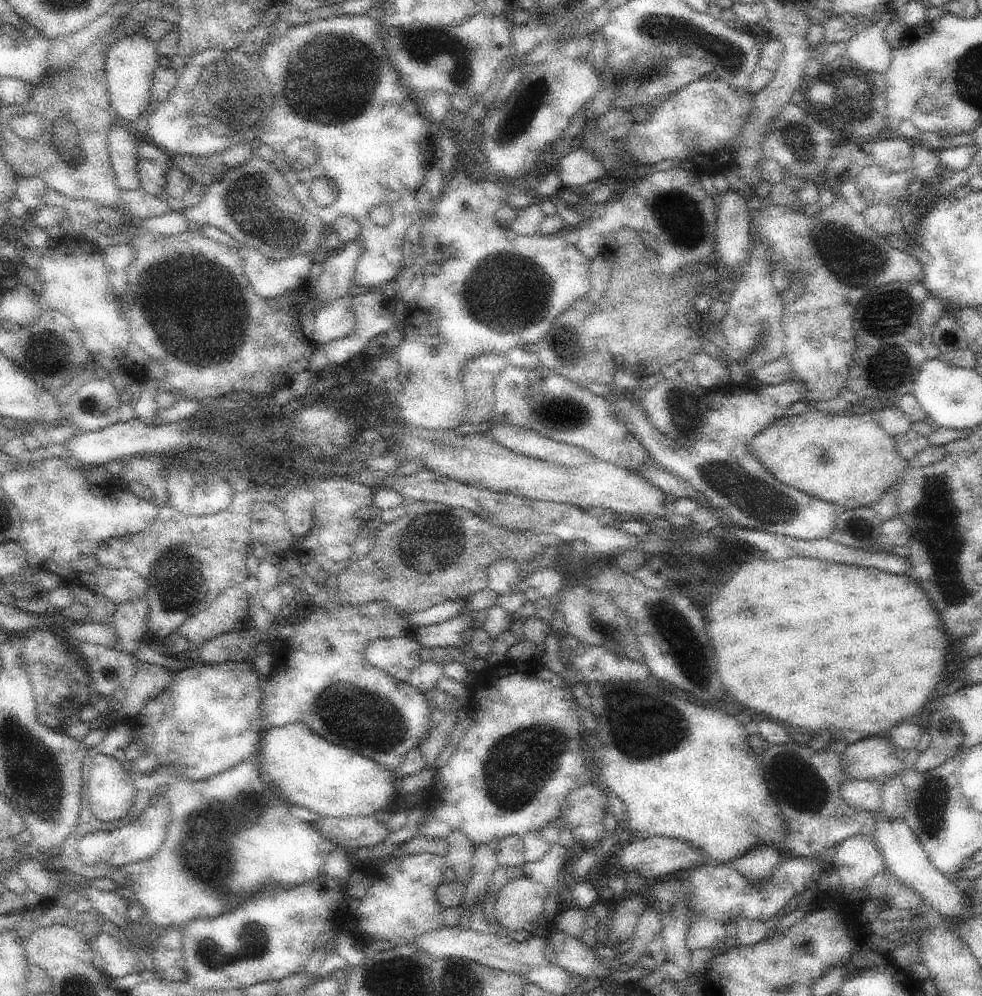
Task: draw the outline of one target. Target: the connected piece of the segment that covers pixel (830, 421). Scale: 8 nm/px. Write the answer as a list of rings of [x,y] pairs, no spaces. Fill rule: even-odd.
[[[809,408],[801,416],[781,416],[765,426],[757,436],[753,436],[749,448],[753,458],[757,458],[757,462],[767,468],[773,478],[805,492],[809,498],[831,502],[839,510],[875,506],[881,500],[883,492],[891,484],[895,484],[895,478],[901,476],[909,466],[909,462],[897,454],[895,438],[885,434],[885,430],[873,420],[871,412],[867,412],[865,416],[857,416],[853,412],[849,416],[833,416],[829,412]]]

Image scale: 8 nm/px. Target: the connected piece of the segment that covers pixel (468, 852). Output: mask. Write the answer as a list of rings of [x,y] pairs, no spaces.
[[[453,832],[447,836],[447,866],[455,872],[455,882],[461,882],[463,886],[469,884],[473,878],[473,854],[475,846],[469,842],[469,838],[463,832]]]

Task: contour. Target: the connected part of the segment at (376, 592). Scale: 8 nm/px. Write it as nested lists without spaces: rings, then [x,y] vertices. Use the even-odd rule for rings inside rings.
[[[405,500],[405,514],[385,524],[377,532],[371,552],[357,560],[347,562],[347,570],[337,576],[331,592],[337,596],[339,606],[363,606],[369,602],[387,602],[407,614],[425,612],[441,606],[453,598],[469,598],[471,594],[489,586],[487,568],[493,560],[515,560],[517,566],[527,564],[533,556],[543,554],[547,546],[567,554],[559,536],[513,532],[495,526],[465,508],[449,508],[445,504],[425,504]]]

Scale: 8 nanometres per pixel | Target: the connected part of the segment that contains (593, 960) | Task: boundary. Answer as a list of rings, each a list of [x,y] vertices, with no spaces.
[[[553,930],[549,934],[549,944],[555,954],[555,962],[571,976],[583,976],[585,980],[609,976],[609,970],[599,964],[599,956],[593,954],[585,944],[581,944],[579,938]]]

